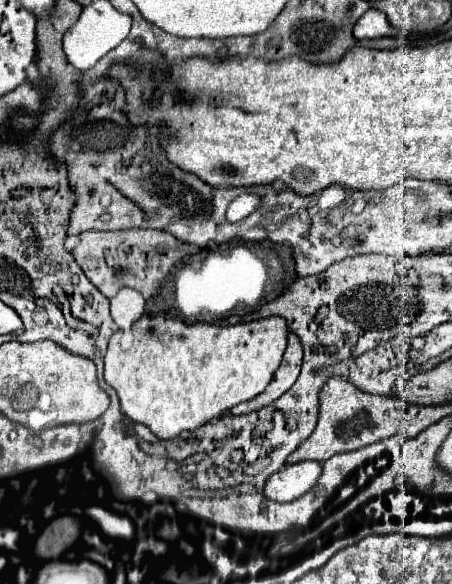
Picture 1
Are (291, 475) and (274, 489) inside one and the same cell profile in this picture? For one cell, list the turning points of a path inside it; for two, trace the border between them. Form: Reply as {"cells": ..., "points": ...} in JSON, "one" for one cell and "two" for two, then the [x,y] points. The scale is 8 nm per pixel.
{"cells":"one","points":[[283,484]]}

